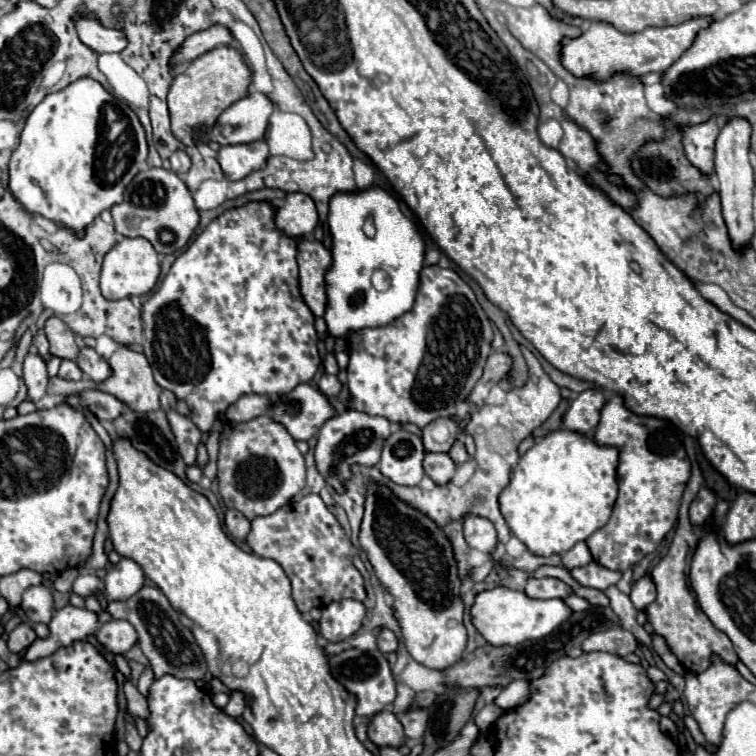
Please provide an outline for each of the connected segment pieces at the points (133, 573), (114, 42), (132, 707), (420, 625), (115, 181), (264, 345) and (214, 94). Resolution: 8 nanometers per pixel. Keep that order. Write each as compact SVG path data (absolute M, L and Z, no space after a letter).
M120 559L120 563L104 577L104 585L108 601L124 601L142 589L144 573L136 561Z
M80 17L76 21L80 41L98 53L120 53L128 47L128 39L118 29L102 27L96 17Z
M126 681L124 683L124 693L126 693L126 699L128 699L128 711L144 721L150 719L150 709L148 709L148 701L146 697L136 689L134 683Z
M370 485L360 545L368 553L380 583L394 597L396 619L410 657L430 669L452 667L466 647L466 627L462 623L464 605L458 593L456 561L444 533L426 515L398 501L388 487Z
M82 77L66 89L50 93L38 107L34 107L20 135L20 145L10 157L8 187L32 215L42 215L82 235L84 227L92 223L94 217L122 201L126 185L140 171L140 163L146 161L146 157L146 133L134 109L108 93L96 79Z
M250 201L242 207L234 207L224 211L220 217L216 217L196 239L188 245L188 249L174 261L168 275L164 277L160 289L152 293L152 297L142 305L142 323L144 323L144 355L154 371L154 379L162 389L172 391L178 399L186 401L188 409L192 411L192 421L198 425L200 431L210 431L216 417L220 413L226 413L226 409L236 403L242 395L258 393L258 395L284 395L290 393L300 383L310 383L320 367L320 355L316 349L318 333L314 329L314 315L308 309L308 305L302 299L300 293L300 281L298 281L298 241L294 237L288 237L280 233L276 227L276 209L270 201Z
M222 45L216 47L202 57L194 59L182 73L174 77L174 83L168 93L170 121L172 133L184 145L202 145L208 143L208 137L224 109L234 105L236 101L250 95L252 71L248 69L242 53L236 47Z

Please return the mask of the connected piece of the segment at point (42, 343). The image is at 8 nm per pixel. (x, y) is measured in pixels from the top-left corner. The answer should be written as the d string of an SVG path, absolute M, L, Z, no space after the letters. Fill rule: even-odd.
M42 329L34 335L32 343L34 343L34 349L36 349L42 357L48 357L48 355L50 355L50 351L48 351L48 339L46 339L46 335L44 335Z

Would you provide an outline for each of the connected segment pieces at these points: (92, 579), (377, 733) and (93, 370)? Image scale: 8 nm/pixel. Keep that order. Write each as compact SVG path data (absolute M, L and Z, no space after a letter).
M94 573L92 575L78 575L76 581L74 581L74 589L72 589L76 595L80 597L90 597L90 595L104 595L104 585L102 585L102 579L96 577Z
M384 709L370 719L368 737L374 745L380 745L380 747L386 747L386 745L398 747L406 741L402 733L402 725L390 709Z
M84 345L80 349L76 365L84 371L84 375L88 375L96 383L100 383L100 381L104 381L104 377L108 377L108 361L104 357L100 357L92 347Z

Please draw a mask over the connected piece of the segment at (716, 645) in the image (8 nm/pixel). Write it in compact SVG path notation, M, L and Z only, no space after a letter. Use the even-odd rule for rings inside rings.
M692 475L692 479L686 485L686 491L682 495L682 505L680 505L680 515L678 515L678 527L676 527L676 535L669 546L666 557L652 569L652 579L656 583L658 589L658 597L652 605L646 607L646 617L650 623L654 623L654 631L658 635L662 635L670 647L670 651L678 657L678 661L686 667L686 671L692 673L702 673L708 665L710 665L710 653L716 651L720 653L720 657L732 665L738 663L738 657L734 653L732 641L718 631L712 621L702 613L702 609L698 607L694 593L690 591L688 585L688 561L690 561L690 553L692 547L698 543L698 531L694 531L690 517L688 517L688 507L692 503L692 499L696 497L698 489L702 487L702 477L700 475Z

